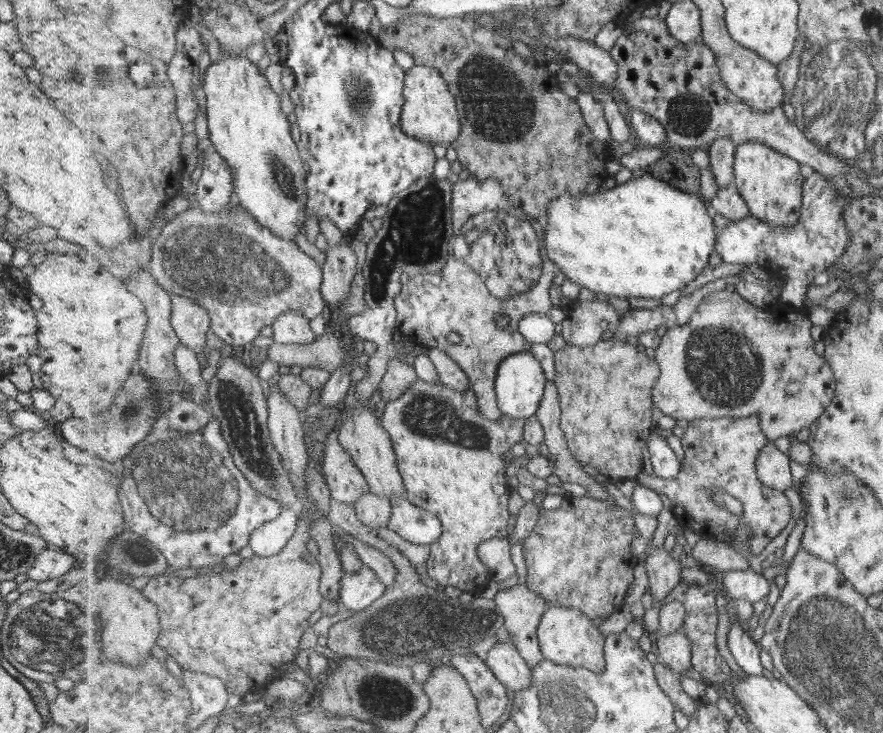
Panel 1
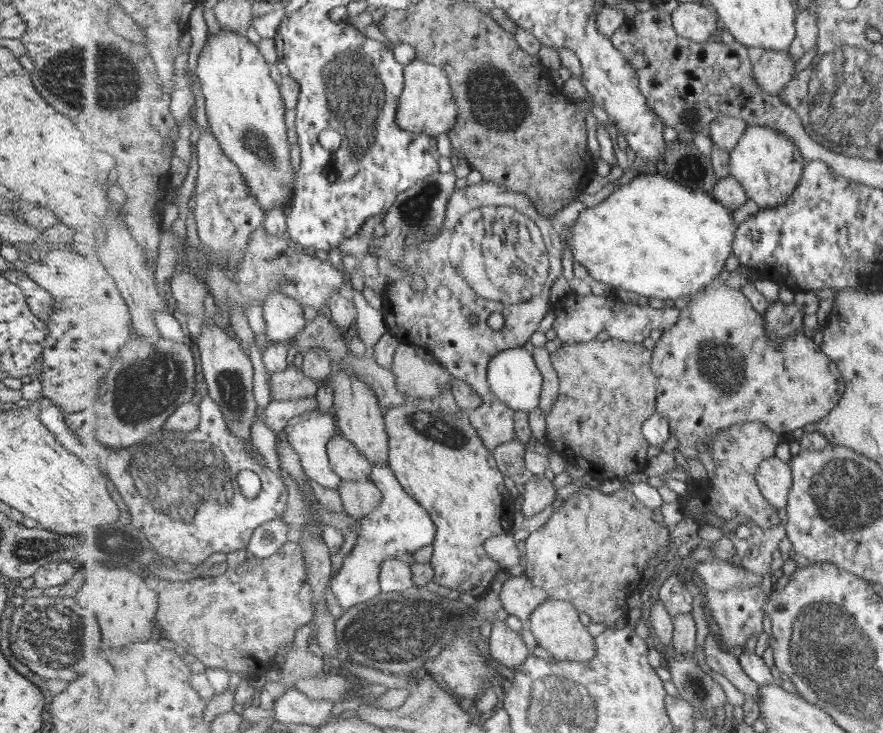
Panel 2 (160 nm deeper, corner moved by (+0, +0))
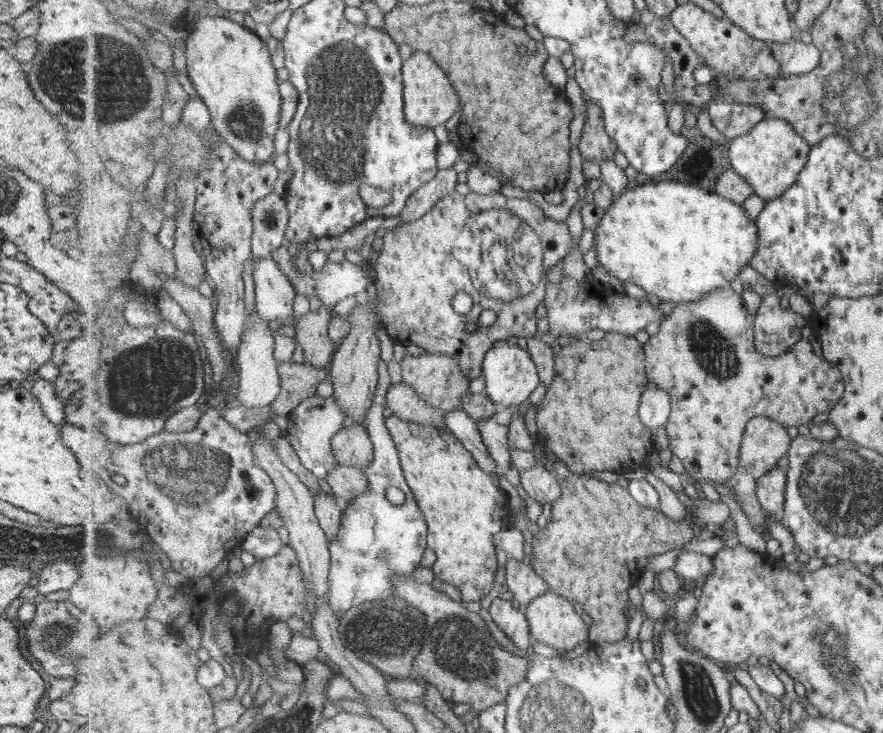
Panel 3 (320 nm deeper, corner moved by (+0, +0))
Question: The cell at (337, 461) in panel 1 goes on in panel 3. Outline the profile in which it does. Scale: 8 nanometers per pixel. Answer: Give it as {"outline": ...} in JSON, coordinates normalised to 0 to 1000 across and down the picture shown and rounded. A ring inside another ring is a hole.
{"outline":[[[407,577],[393,578],[377,596],[377,617],[384,634],[413,641],[424,626],[424,603],[416,584]]]}

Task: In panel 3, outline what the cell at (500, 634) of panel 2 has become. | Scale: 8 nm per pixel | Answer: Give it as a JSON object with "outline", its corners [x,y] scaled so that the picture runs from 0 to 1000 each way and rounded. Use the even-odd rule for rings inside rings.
{"outline":[[[563,813],[554,828],[557,846],[575,870],[590,887],[600,884],[604,873],[600,851],[591,829],[582,819]]]}

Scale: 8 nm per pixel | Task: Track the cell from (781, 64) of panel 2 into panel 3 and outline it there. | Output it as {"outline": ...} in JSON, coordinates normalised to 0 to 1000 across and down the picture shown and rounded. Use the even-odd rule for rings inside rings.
{"outline":[[[901,50],[890,59],[874,59],[875,74],[884,86],[886,104],[911,102],[928,90],[931,74],[921,57],[912,60]]]}

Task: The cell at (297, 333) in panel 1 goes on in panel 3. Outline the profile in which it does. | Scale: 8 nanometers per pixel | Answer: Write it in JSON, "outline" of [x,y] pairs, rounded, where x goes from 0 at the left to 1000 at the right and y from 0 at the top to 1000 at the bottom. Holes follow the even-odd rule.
{"outline":[[[308,351],[283,356],[290,398],[292,427],[304,437],[307,446],[327,441],[332,432],[332,409],[335,396],[322,368]]]}

